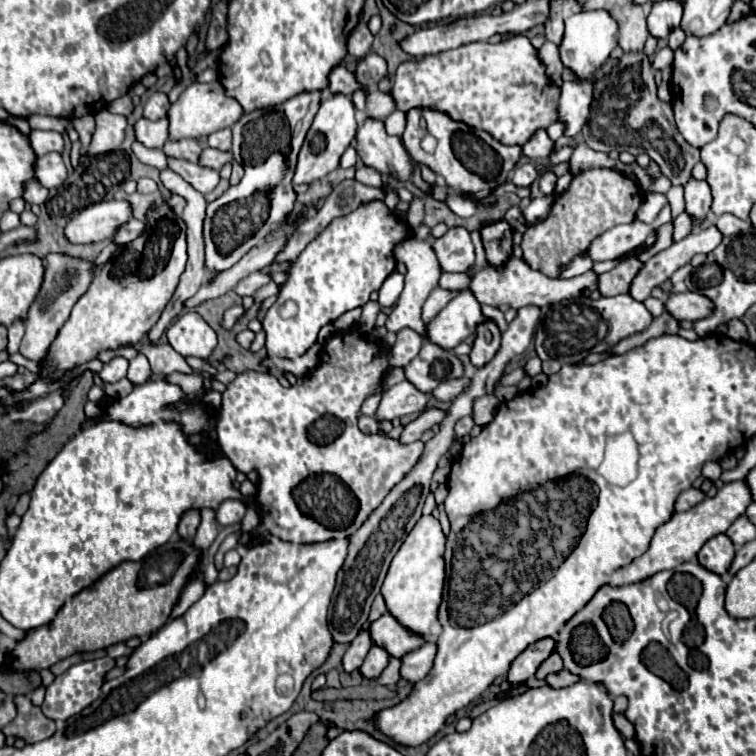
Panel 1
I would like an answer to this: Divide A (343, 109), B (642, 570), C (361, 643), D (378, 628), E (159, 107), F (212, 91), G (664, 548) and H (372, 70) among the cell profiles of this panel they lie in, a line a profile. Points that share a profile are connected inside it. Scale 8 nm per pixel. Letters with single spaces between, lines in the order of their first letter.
A
B G
C
D
E
F
H

